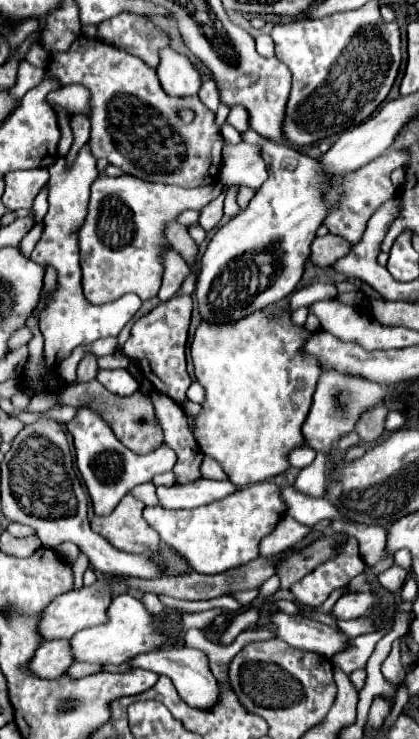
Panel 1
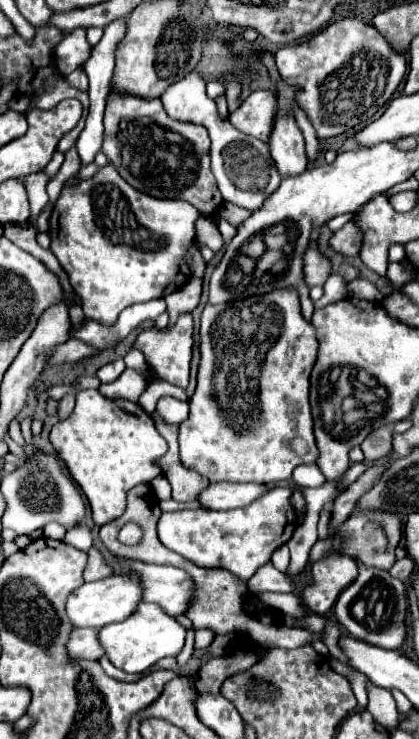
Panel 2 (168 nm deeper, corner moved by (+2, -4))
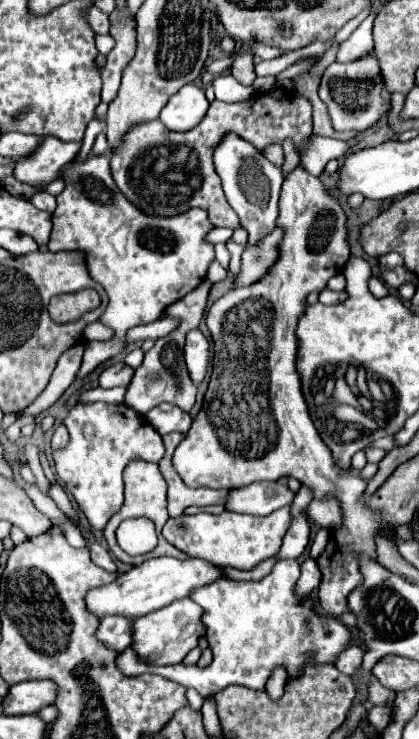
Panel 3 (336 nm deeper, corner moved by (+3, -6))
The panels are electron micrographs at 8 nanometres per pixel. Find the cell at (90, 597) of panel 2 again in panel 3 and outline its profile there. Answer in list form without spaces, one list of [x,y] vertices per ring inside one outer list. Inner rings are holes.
[[[148,558],[142,564],[134,566],[130,572],[118,574],[118,578],[100,588],[92,588],[86,594],[86,610],[90,614],[96,614],[98,618],[104,616],[126,616],[126,618],[138,618],[144,614],[150,614],[178,598],[186,598],[190,590],[210,584],[214,580],[222,578],[222,572],[218,566],[206,562],[206,560],[176,560],[176,558]]]

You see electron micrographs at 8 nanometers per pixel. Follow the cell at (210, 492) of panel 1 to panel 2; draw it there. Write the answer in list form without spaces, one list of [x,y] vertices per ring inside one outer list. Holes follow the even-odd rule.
[[[217,482],[209,484],[209,488],[205,488],[197,500],[209,510],[235,510],[249,506],[269,490],[271,486],[253,482]]]

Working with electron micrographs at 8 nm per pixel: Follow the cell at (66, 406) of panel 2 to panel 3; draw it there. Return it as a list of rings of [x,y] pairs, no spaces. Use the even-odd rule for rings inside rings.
[[[60,424],[60,426],[54,430],[54,436],[52,436],[52,448],[54,448],[54,450],[56,450],[56,448],[62,448],[62,446],[66,446],[66,442],[68,442],[68,430],[66,430],[64,424]]]

